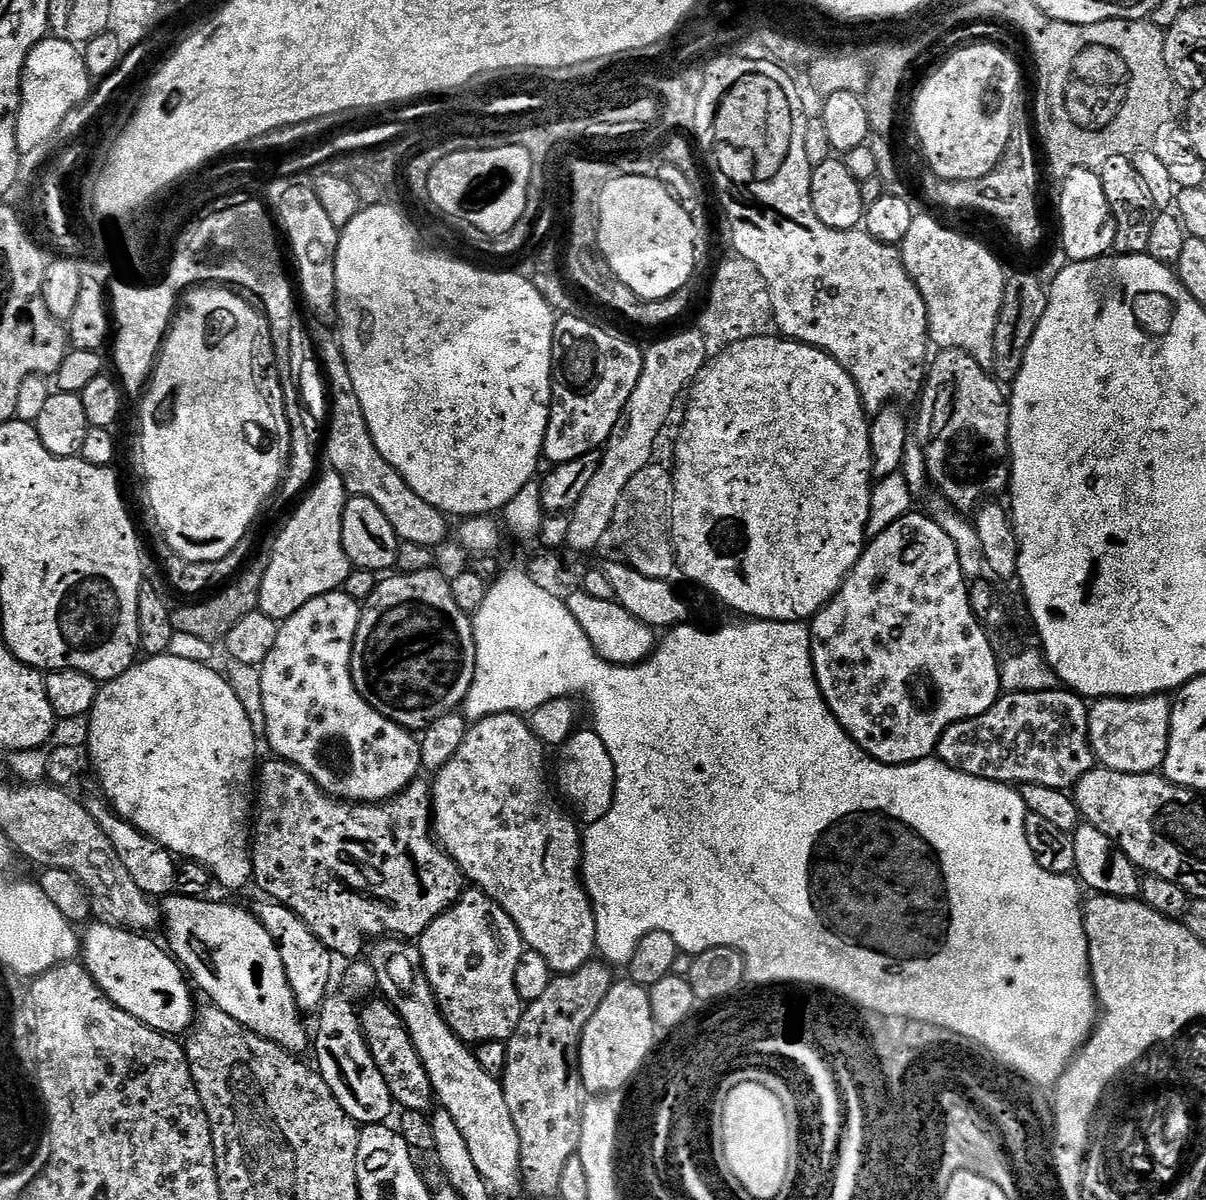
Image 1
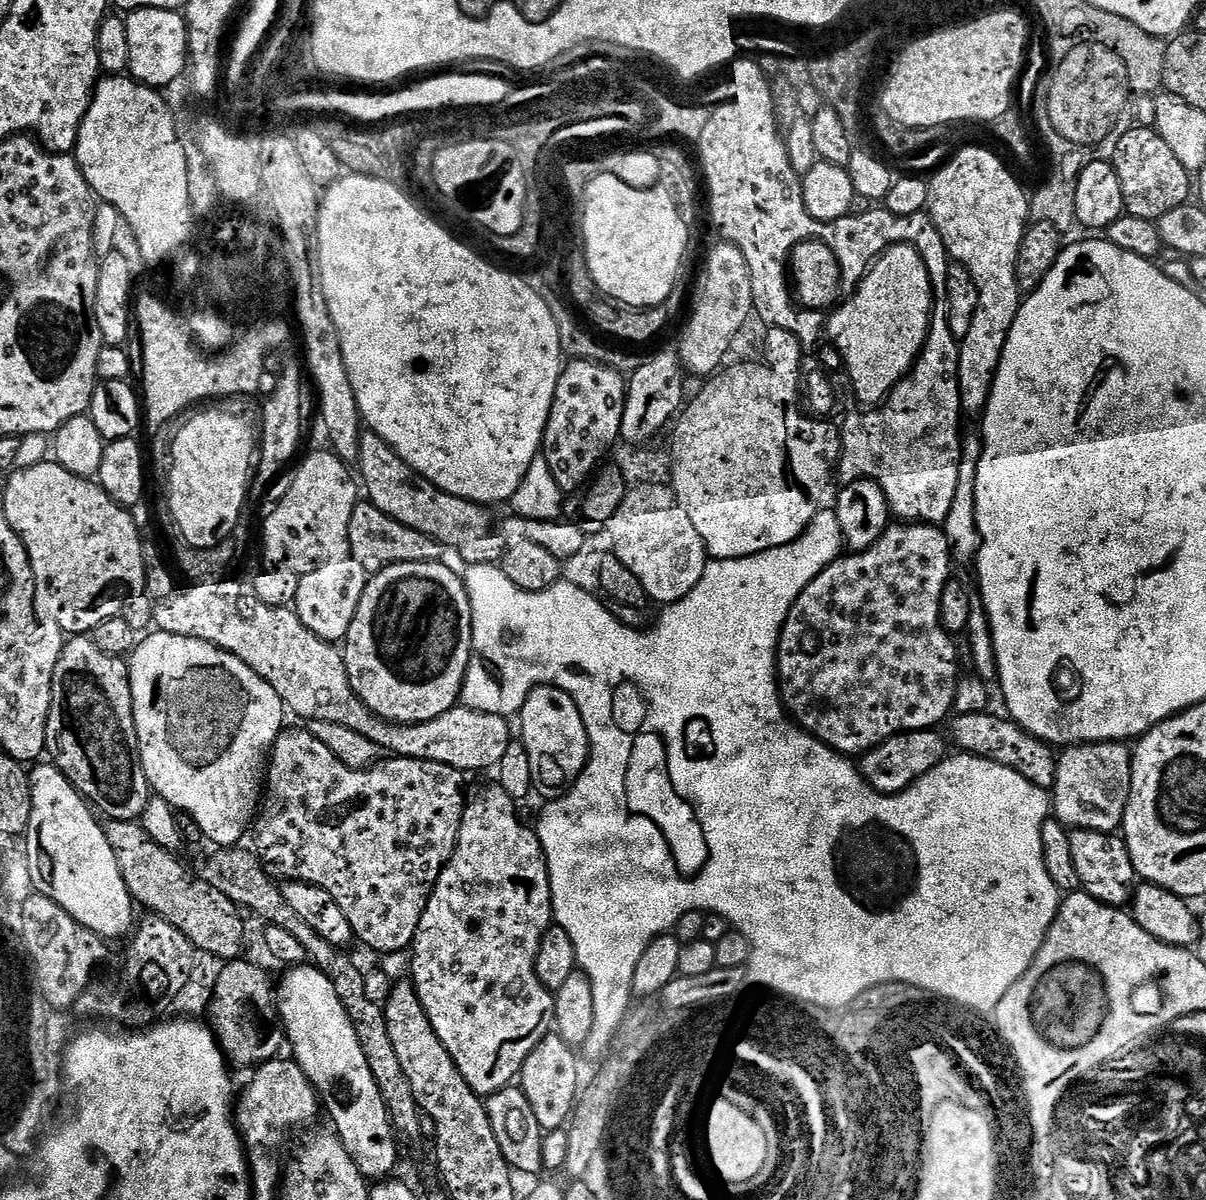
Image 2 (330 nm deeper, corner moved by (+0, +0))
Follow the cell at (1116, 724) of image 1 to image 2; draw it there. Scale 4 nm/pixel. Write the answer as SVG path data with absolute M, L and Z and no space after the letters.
M1114 740L1102 744L1073 744L1065 747L1056 761L1056 782L1050 794L1055 819L1069 830L1081 828L1115 833L1124 823L1124 811L1130 798L1132 754L1133 749L1127 743Z

